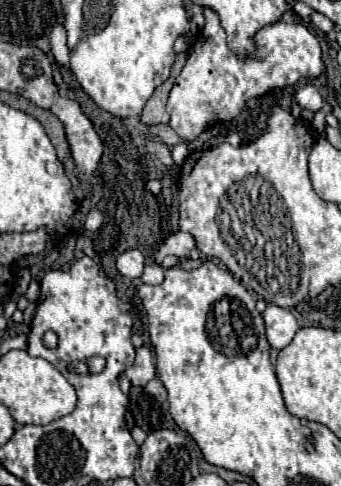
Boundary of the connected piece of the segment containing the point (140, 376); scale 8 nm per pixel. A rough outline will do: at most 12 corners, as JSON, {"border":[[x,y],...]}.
{"border":[[148,347],[136,349],[136,361],[124,373],[134,387],[156,379]]}

